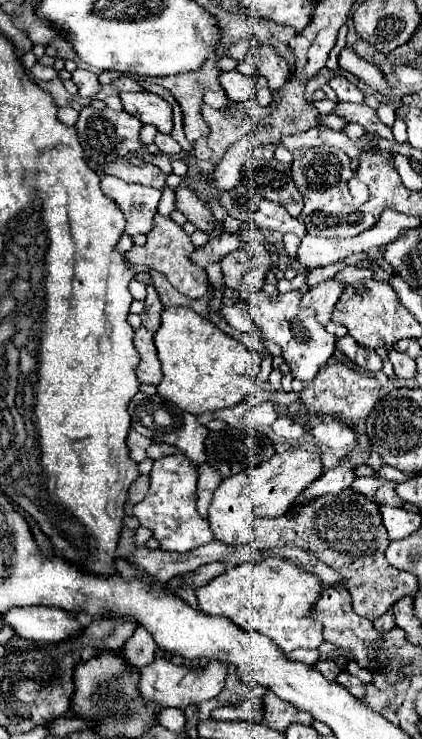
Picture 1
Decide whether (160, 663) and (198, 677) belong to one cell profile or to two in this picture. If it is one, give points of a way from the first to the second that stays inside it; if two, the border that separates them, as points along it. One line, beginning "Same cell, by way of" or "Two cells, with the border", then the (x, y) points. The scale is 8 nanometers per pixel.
Same cell, by way of (183, 671), (194, 675)

